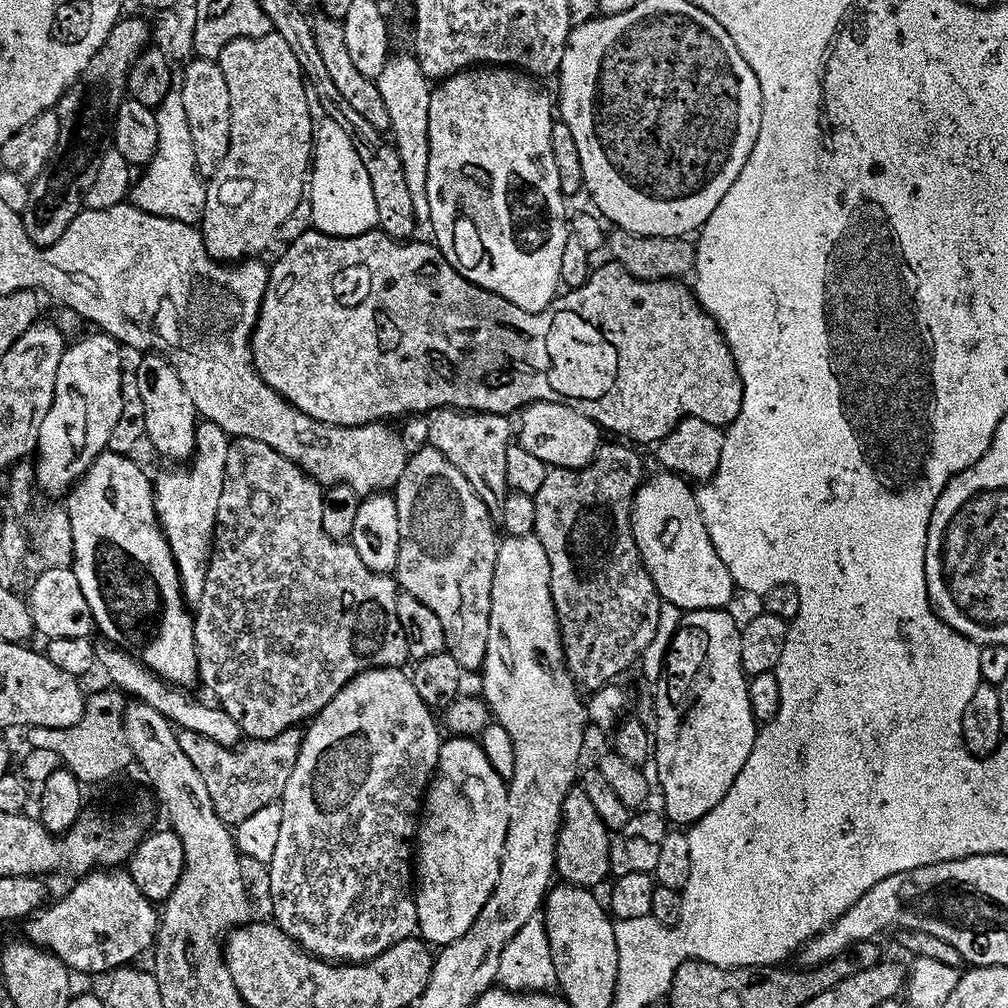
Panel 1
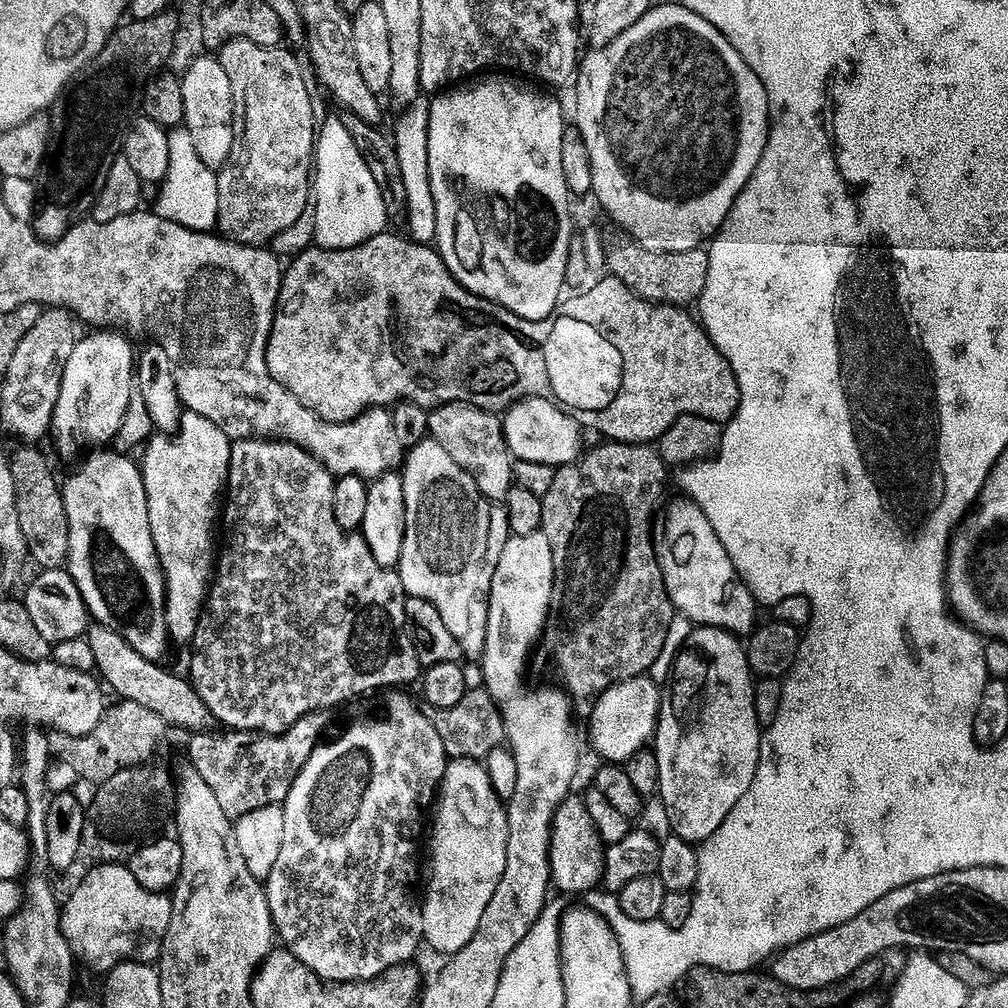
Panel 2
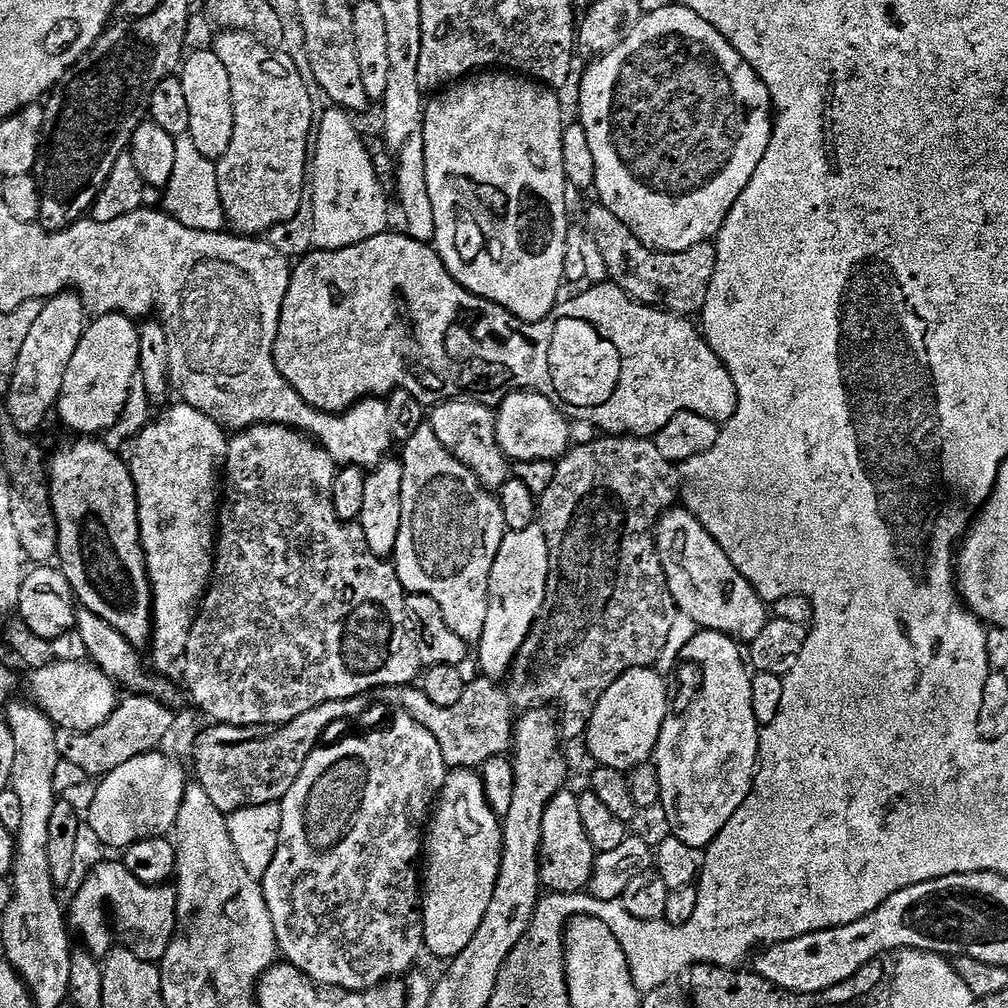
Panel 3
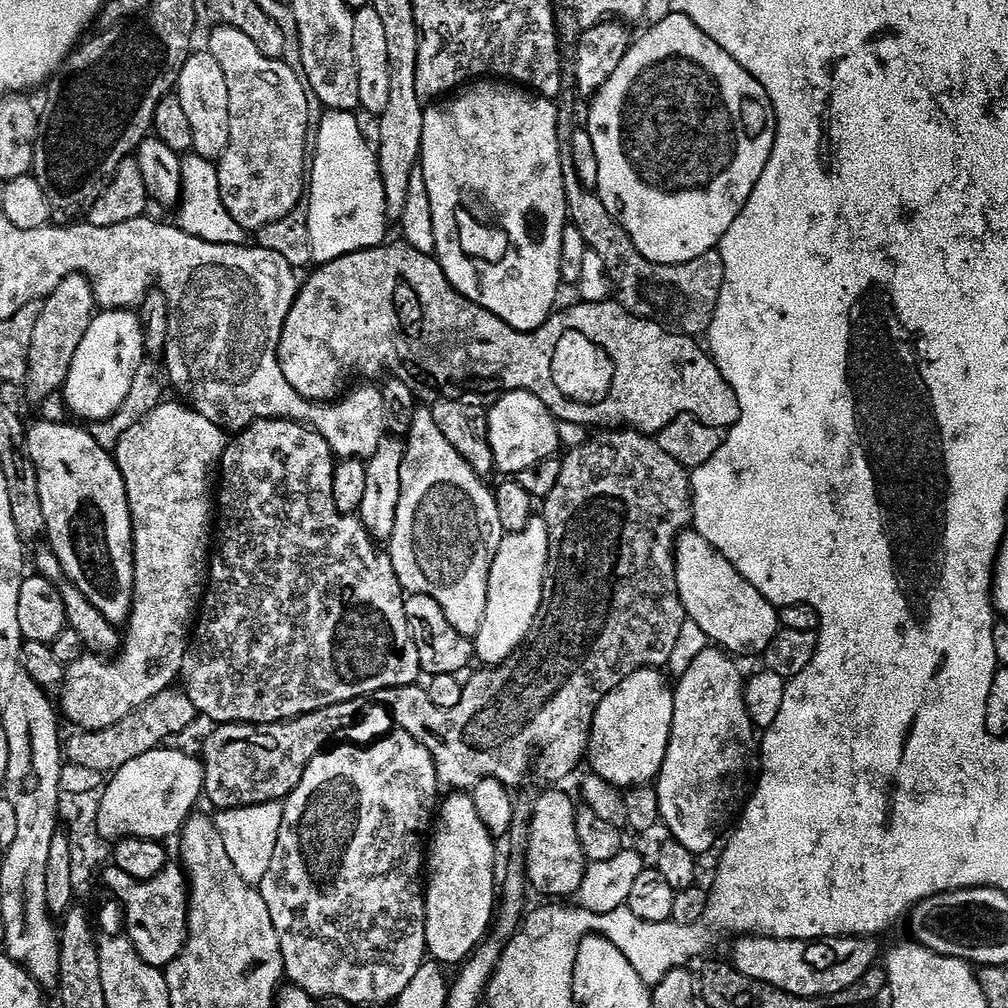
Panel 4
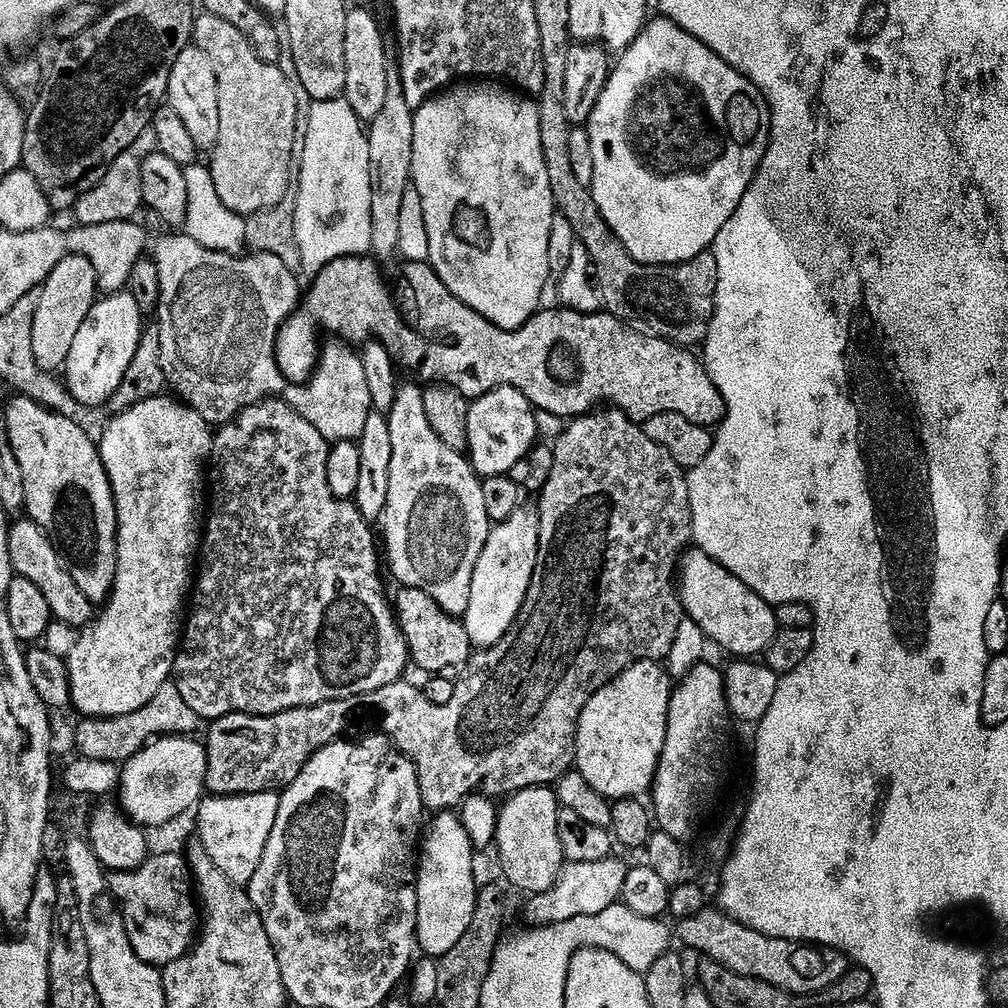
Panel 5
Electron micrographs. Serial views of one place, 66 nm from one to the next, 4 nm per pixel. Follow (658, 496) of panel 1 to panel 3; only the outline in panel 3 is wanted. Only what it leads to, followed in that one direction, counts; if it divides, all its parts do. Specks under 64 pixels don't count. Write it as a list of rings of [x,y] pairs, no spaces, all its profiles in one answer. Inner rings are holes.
[[[683,506],[668,509],[656,523],[655,542],[677,609],[683,615],[685,612],[697,629],[721,632],[737,642],[751,642],[762,634],[770,619],[769,605],[738,574],[730,558],[726,558],[726,550],[710,538],[706,526],[698,522],[693,512]]]

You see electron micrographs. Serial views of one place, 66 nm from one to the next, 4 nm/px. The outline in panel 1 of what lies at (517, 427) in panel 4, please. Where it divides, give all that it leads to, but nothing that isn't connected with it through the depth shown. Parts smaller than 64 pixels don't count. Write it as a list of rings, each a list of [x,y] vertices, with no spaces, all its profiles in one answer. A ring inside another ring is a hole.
[[[529,404],[523,409],[522,417],[524,421],[518,424],[518,443],[534,458],[542,458],[542,462],[555,468],[581,469],[587,468],[596,459],[601,447],[602,429],[599,424],[595,424],[590,418],[586,418],[576,408],[569,408],[567,404]]]

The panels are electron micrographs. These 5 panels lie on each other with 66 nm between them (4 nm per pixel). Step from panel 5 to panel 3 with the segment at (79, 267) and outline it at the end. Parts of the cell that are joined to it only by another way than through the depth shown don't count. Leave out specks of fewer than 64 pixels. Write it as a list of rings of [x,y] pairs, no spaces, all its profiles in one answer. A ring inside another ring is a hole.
[[[71,291],[43,301],[43,305],[42,314],[38,314],[38,319],[22,345],[22,352],[18,354],[16,367],[10,373],[12,381],[8,384],[6,413],[13,425],[27,434],[36,434],[47,422],[48,415],[51,412],[53,415],[59,405],[70,358],[74,358],[74,350],[78,350],[78,342],[84,337],[86,327],[84,304]]]

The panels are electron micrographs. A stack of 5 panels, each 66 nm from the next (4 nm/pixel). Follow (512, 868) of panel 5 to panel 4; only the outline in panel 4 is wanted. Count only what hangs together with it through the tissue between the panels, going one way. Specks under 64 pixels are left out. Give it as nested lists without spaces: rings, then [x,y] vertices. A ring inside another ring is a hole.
[[[548,790],[552,792],[544,792],[536,800],[536,805],[531,805],[530,819],[526,825],[528,831],[528,853],[522,856],[523,863],[526,865],[526,880],[536,892],[541,892],[544,898],[572,898],[575,897],[576,891],[580,888],[580,883],[584,877],[584,869],[586,861],[584,859],[584,851],[578,842],[578,834],[576,830],[576,809],[577,801],[567,796],[564,792],[556,792],[560,790]]]

